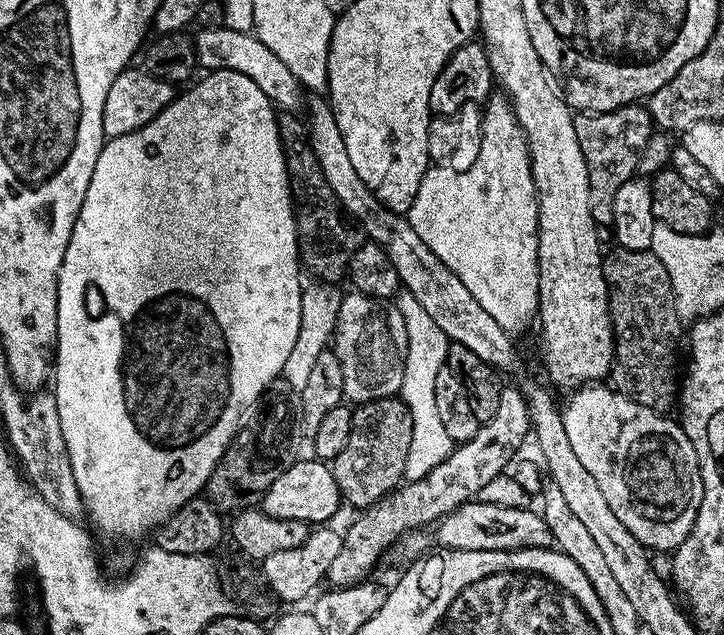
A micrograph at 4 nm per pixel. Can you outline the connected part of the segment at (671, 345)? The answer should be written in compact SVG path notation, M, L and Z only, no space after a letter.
M619 246L613 249L604 256L608 313L616 342L610 380L613 380L615 391L638 402L638 406L664 414L678 400L676 347L680 344L682 318L676 309L676 293L672 290L670 274L666 274L666 266L658 262L655 252Z

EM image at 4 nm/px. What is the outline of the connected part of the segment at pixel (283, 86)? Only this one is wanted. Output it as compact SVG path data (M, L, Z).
M237 27L203 28L197 33L194 36L196 61L201 69L204 67L208 72L218 69L237 70L238 73L245 74L261 87L262 92L272 100L273 105L283 111L294 112L299 105L300 107L303 105L304 94L297 78L256 35L243 32Z

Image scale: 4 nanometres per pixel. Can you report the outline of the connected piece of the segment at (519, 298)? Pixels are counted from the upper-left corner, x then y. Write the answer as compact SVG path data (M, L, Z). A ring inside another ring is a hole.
M489 95L482 108L484 121L480 131L480 149L474 166L465 172L429 166L418 194L406 214L418 238L462 278L462 286L509 334L517 334L528 323L535 321L540 306L540 271L538 270L538 202L532 177L532 163L528 157L528 143L522 126L514 114L507 96Z

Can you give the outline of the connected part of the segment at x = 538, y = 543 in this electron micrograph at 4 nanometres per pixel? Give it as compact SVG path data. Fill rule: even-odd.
M469 502L456 508L448 516L444 516L435 525L436 540L441 549L451 550L482 550L483 552L513 552L519 548L550 548L553 547L552 535L546 526L543 515L539 511L532 512L531 507L515 508L514 506L498 506L491 502Z

